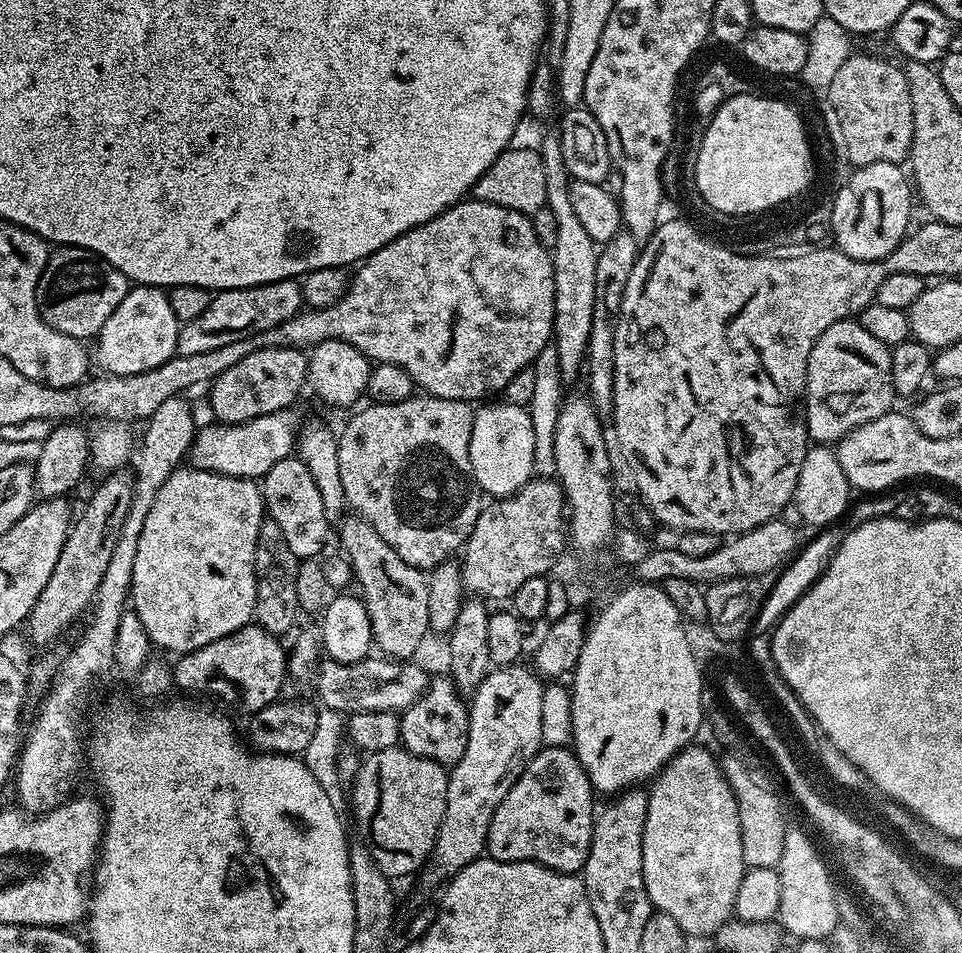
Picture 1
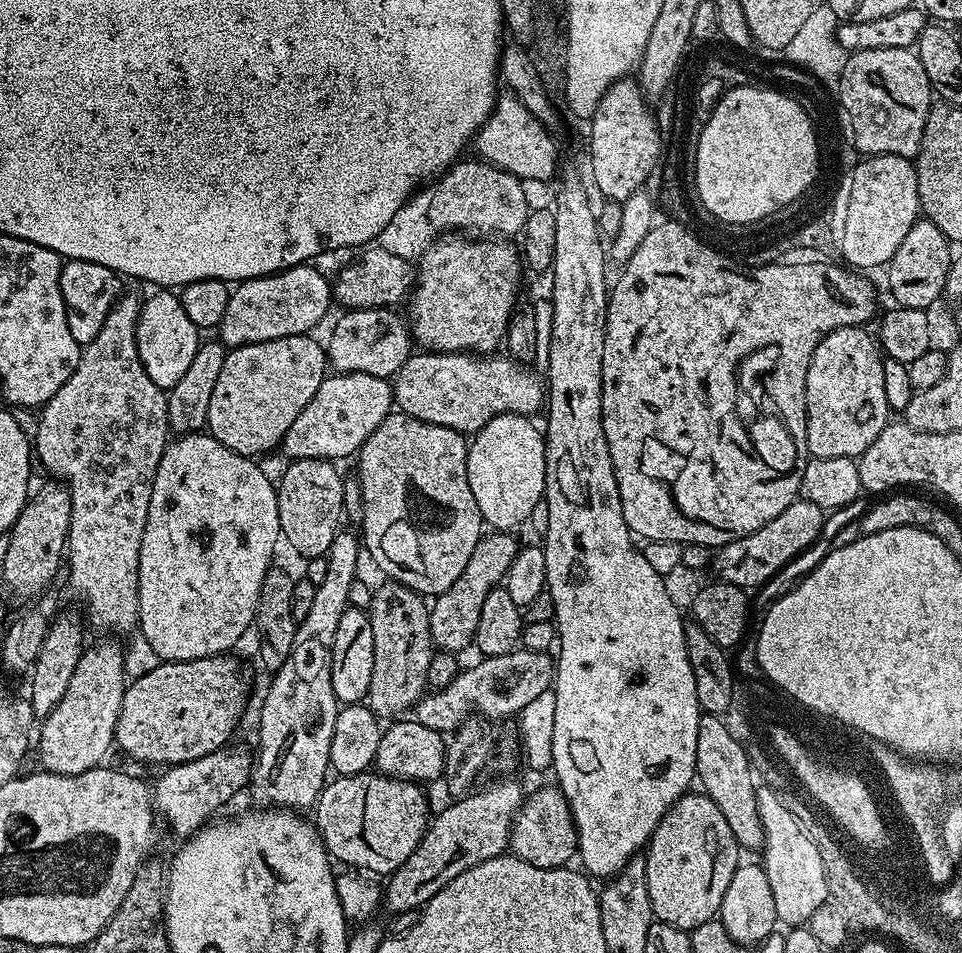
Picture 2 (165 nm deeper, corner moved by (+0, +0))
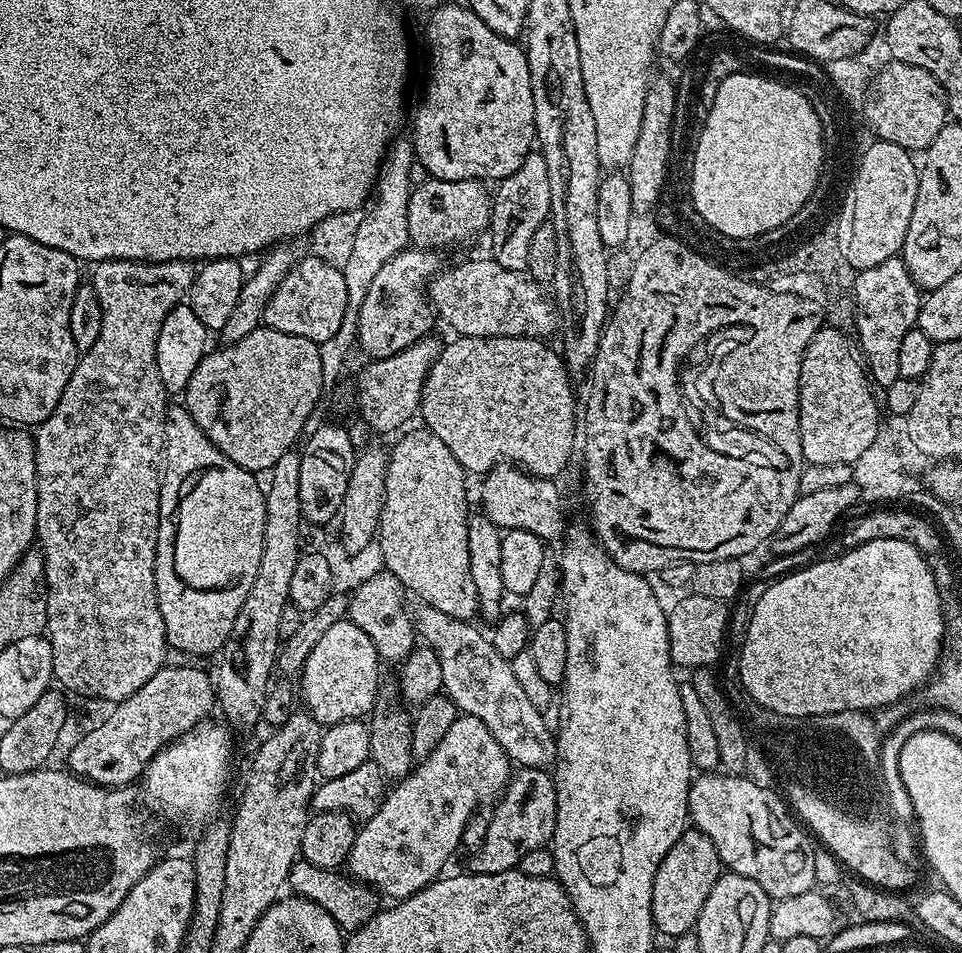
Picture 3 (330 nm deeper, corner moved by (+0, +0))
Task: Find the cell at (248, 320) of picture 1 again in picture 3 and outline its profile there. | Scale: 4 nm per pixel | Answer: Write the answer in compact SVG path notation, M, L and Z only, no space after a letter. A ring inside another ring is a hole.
M308 254L305 260L303 257L285 274L272 291L272 297L264 307L263 323L282 334L301 336L320 345L337 333L346 304L346 281L341 269Z

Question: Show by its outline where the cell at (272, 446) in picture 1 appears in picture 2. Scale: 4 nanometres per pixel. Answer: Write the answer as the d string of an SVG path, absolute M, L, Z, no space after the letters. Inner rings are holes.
M341 372L339 374L325 375L322 386L318 386L318 394L306 402L306 410L294 418L290 430L286 430L282 452L288 455L289 461L294 460L331 460L341 462L347 456L355 457L360 448L378 430L378 426L386 419L389 412L393 411L394 397L392 384L383 376L371 376L370 374L354 374L353 372Z

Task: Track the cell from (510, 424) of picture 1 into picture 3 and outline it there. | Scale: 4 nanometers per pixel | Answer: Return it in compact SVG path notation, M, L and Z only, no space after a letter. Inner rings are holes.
M497 464L484 477L482 484L482 512L501 530L522 529L534 533L545 543L556 543L566 531L562 498L553 479L530 476L523 469Z

